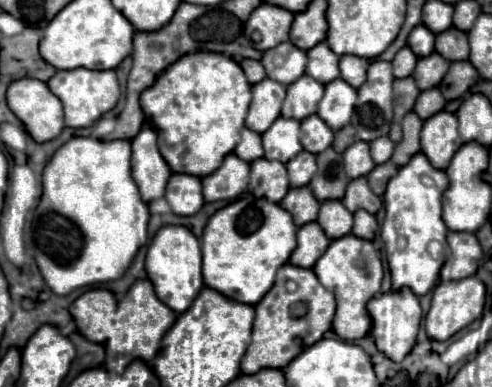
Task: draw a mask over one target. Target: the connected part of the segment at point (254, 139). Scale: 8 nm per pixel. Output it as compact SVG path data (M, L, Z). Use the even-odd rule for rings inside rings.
M242 129L240 131L240 143L236 145L234 153L240 157L240 159L246 159L246 163L252 163L254 159L260 159L264 157L264 149L262 149L262 139L256 131L250 131L250 129Z

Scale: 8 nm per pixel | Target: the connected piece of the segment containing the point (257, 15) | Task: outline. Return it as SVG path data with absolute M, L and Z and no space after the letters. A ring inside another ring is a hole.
M262 3L258 9L252 11L250 19L246 21L246 35L250 37L254 31L258 31L262 39L260 43L254 43L254 47L258 51L268 51L278 43L288 41L288 31L292 21L294 21L294 13L282 7Z

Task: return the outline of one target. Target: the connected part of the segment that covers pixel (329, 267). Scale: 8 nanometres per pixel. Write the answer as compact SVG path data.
M344 235L342 239L334 239L326 249L326 253L314 265L314 273L318 275L320 283L336 295L336 315L332 323L336 335L344 341L366 337L372 327L366 303L374 297L374 293L380 291L382 283L382 261L372 241L358 239L354 235Z

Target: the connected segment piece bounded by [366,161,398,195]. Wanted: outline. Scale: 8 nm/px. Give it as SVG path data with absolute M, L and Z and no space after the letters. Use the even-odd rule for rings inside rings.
M386 161L382 165L376 165L374 171L370 171L370 175L366 175L368 183L370 183L370 189L376 193L376 195L384 195L386 191L386 183L398 173L398 167L394 167L392 161Z

